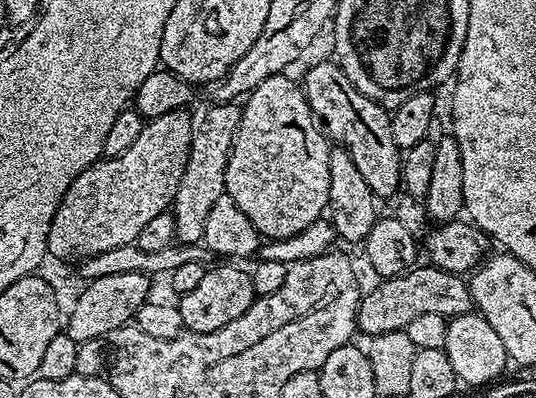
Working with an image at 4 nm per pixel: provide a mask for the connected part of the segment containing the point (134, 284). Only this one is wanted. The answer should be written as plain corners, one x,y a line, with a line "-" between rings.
121,272
121,276
92,278
79,294
71,315
66,315
65,332
75,342
83,343
94,338
114,335
116,330
128,325
138,310
148,301
152,279
139,272

